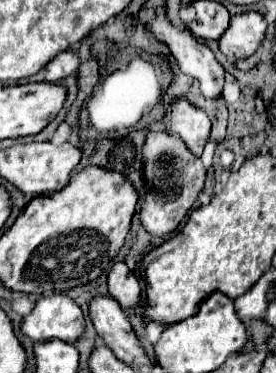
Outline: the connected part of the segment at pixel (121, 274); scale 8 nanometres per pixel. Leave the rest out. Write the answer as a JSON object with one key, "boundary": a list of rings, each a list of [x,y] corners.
{"boundary":[[[115,263],[109,271],[109,295],[123,307],[135,307],[141,303],[141,289],[135,275],[127,269],[125,263]]]}

